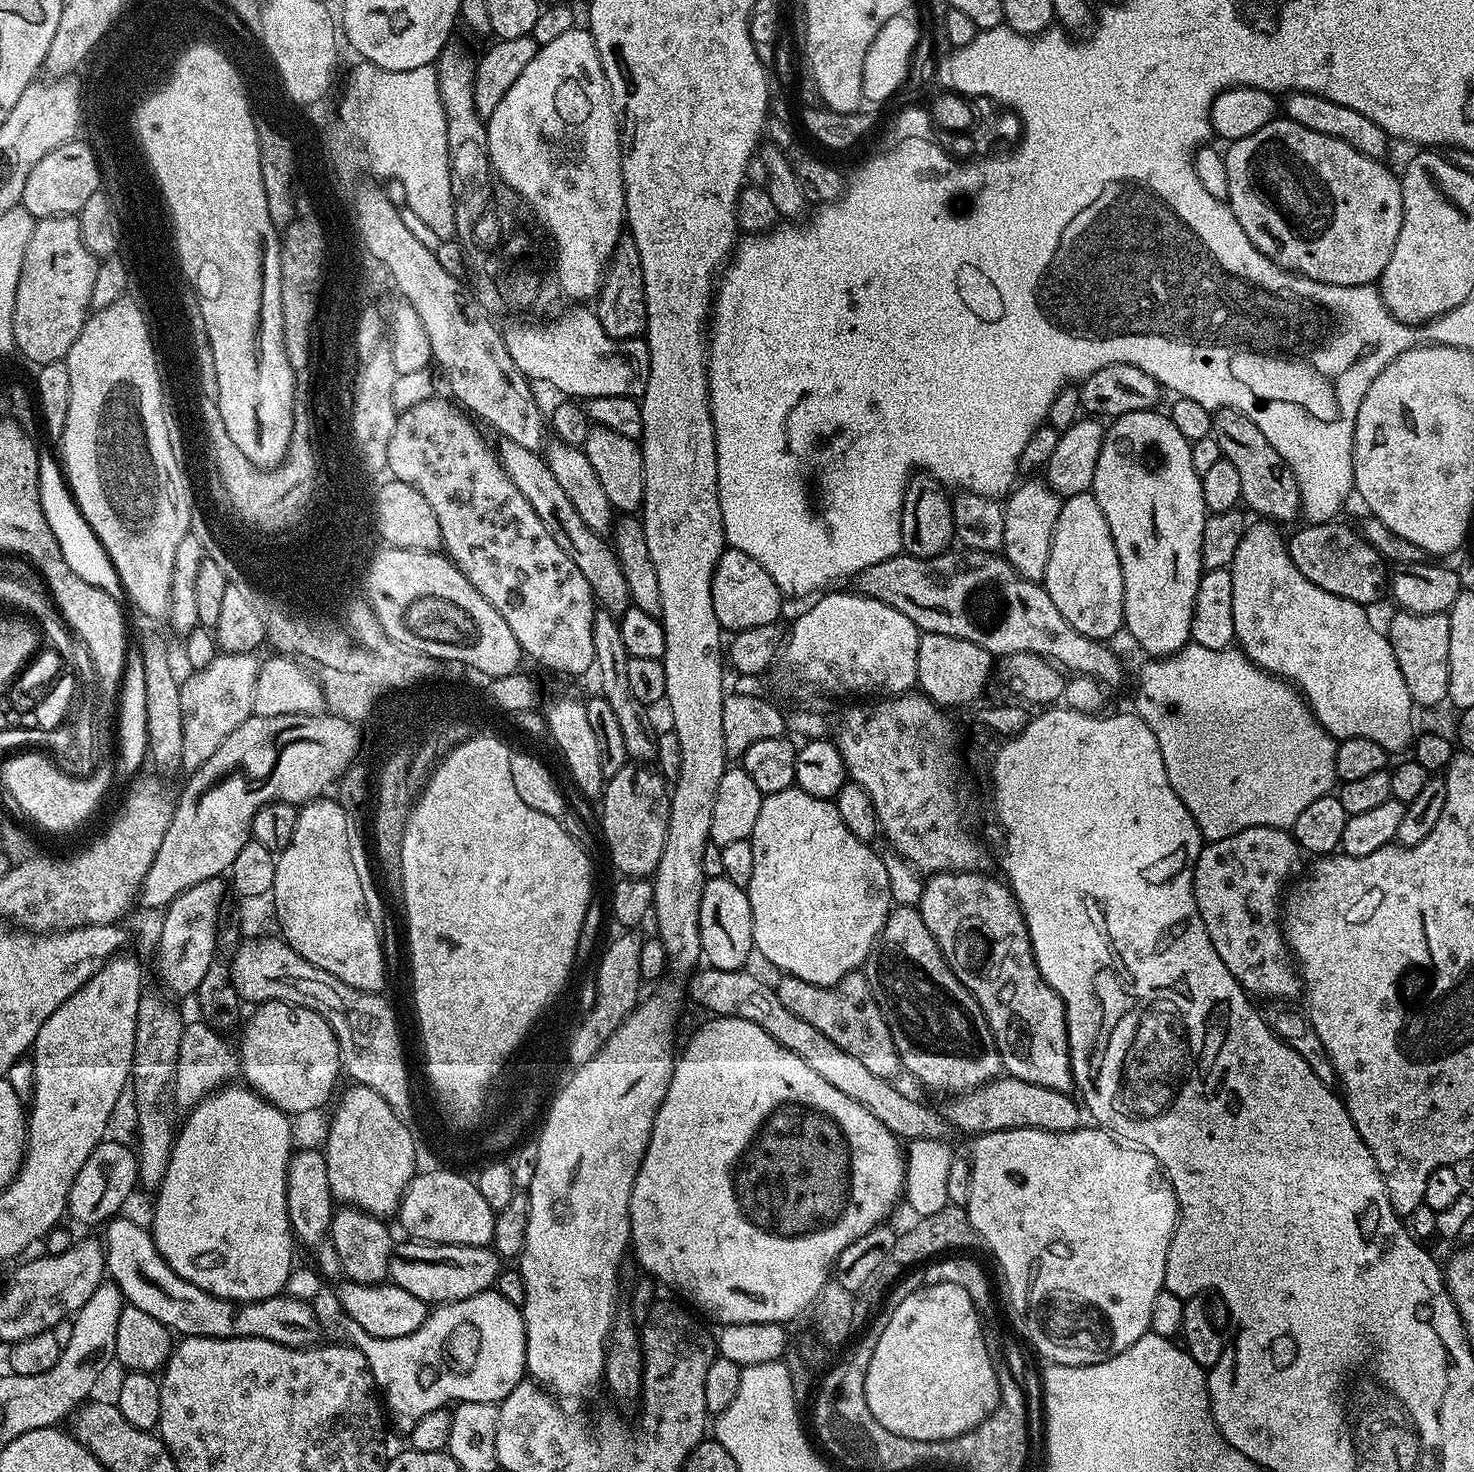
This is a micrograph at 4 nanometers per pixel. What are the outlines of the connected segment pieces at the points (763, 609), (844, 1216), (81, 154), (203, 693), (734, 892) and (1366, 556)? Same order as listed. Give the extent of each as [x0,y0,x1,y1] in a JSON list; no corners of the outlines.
[[712,547,782,630],[630,1016,905,1325],[20,142,101,220],[180,652,262,770],[700,876,754,972],[1286,523,1386,598]]

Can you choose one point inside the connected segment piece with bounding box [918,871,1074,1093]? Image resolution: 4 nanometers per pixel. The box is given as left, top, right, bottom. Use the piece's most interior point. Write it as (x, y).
(975, 919)

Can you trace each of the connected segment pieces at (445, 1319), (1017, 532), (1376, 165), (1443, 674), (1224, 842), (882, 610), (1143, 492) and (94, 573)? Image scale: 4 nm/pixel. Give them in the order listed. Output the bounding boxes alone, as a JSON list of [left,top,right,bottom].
[[327,1290,526,1434],[1004,478,1062,581],[1223,118,1404,286],[1386,610,1450,708],[1194,826,1302,998],[768,590,922,700],[1091,410,1206,658],[37,444,124,599]]

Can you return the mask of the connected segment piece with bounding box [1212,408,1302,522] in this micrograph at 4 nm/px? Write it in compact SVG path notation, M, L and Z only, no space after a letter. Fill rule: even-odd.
M1233 408L1219 409L1212 417L1212 435L1218 442L1221 457L1234 462L1234 467L1238 469L1238 478L1242 482L1240 499L1260 515L1257 517L1268 522L1281 522L1301 515L1300 491L1295 474L1278 450L1266 442L1266 434L1262 434L1262 430L1258 430L1246 414Z

